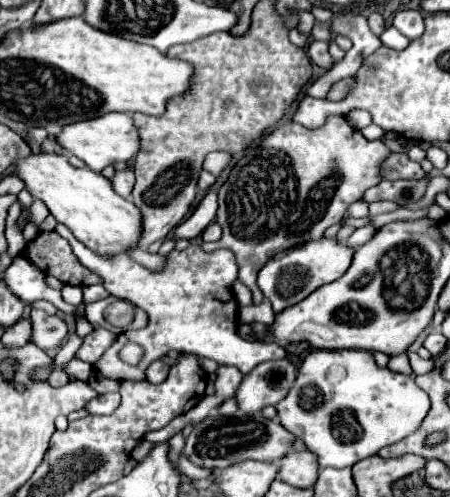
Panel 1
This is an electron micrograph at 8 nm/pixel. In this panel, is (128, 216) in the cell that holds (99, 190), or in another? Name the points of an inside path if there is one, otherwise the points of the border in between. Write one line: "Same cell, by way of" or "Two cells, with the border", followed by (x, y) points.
Same cell, by way of (107, 202), (124, 217)

